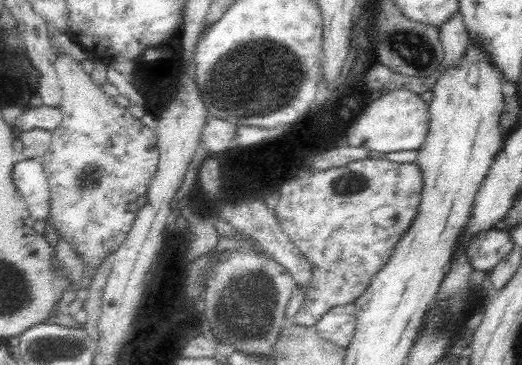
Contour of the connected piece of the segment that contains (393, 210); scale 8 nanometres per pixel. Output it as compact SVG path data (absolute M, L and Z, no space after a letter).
M369 157L348 161L340 168L303 173L280 186L281 199L275 210L280 228L312 267L311 288L291 323L312 326L327 310L355 301L364 293L375 274L392 256L398 239L411 225L422 190L421 174L416 162L397 163L386 157L378 160Z

